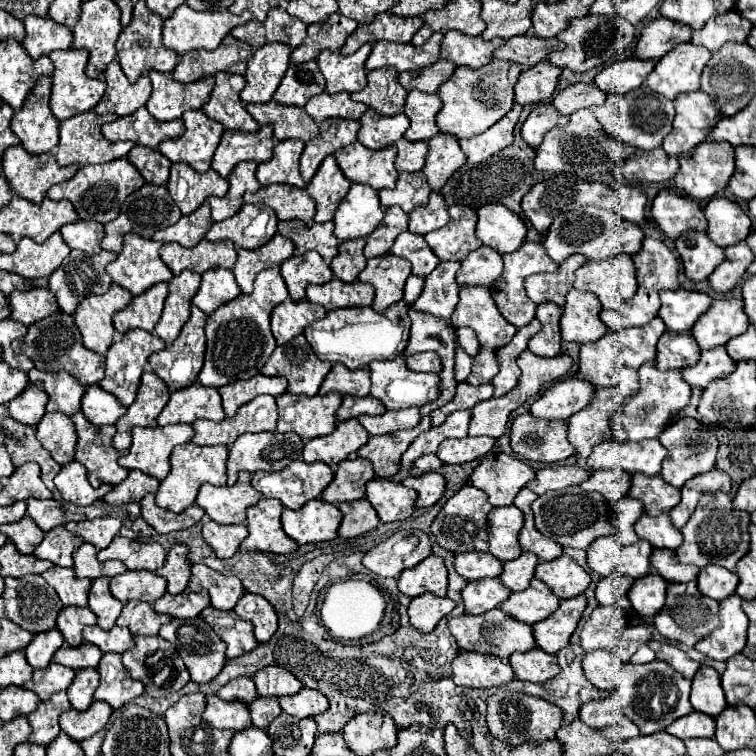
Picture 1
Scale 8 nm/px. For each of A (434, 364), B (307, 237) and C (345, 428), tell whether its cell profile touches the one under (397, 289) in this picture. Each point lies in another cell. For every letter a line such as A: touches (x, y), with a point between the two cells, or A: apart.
A: apart
B: apart
C: apart

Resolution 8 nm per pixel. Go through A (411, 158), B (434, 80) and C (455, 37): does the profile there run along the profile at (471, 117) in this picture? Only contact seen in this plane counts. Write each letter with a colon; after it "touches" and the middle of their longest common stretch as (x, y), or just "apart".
A: apart
B: touches (446, 79)
C: touches (473, 68)

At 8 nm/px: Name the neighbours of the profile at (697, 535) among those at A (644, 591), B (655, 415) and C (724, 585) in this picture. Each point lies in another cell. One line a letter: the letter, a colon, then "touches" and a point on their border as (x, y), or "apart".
A: apart
B: apart
C: touches (718, 565)

